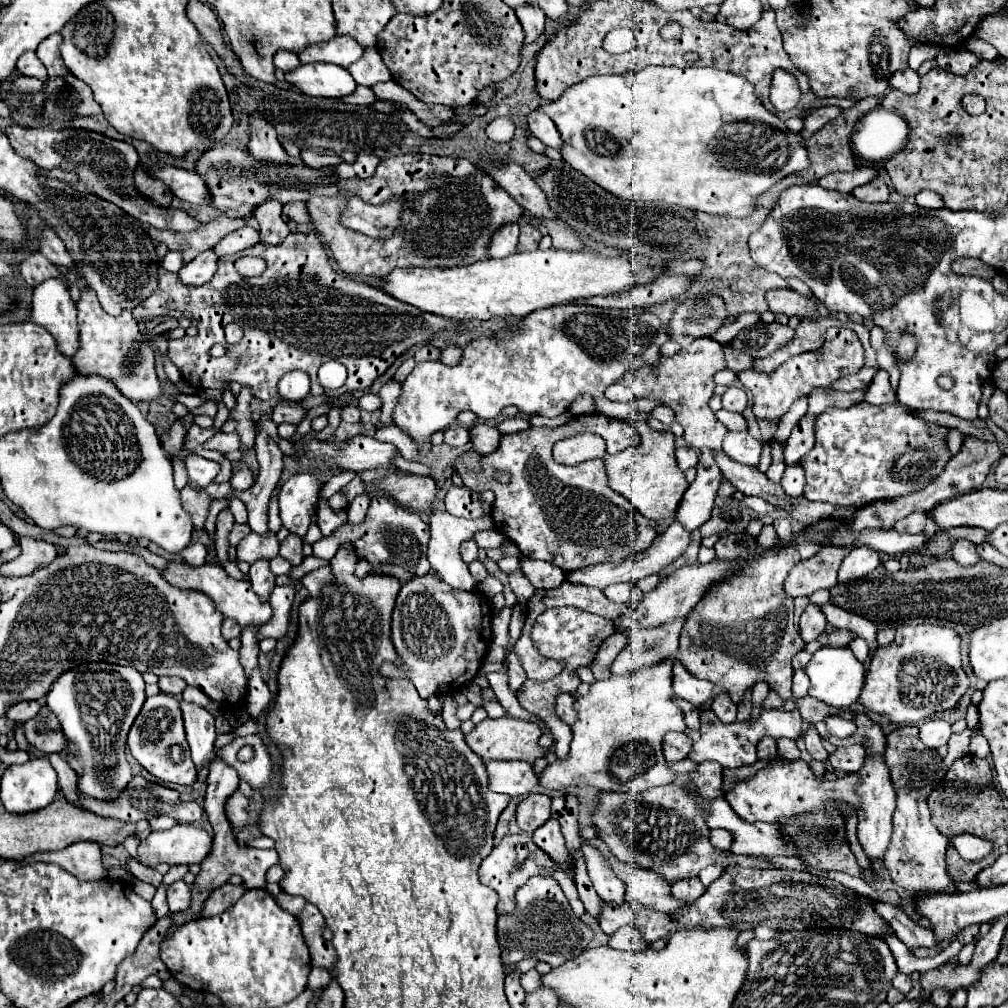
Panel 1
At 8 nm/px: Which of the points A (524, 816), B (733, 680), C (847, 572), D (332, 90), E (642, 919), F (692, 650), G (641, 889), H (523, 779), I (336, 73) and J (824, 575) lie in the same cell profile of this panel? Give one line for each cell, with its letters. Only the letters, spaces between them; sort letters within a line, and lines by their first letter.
A
B F
C
D I
E
G
H
J

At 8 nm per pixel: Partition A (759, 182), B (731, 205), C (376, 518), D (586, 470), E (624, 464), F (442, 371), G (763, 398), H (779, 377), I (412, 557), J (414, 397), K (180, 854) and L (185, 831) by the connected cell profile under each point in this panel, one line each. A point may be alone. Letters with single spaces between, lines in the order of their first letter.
A B
C I
D
E
F J
G H
K L

